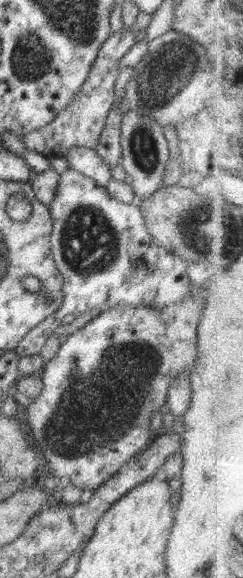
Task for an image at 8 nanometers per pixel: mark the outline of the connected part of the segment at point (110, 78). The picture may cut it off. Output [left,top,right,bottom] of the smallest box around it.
[20,29,136,157]

